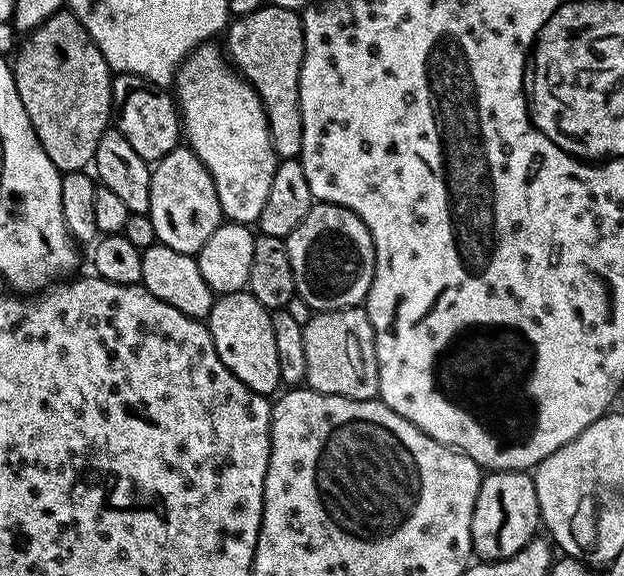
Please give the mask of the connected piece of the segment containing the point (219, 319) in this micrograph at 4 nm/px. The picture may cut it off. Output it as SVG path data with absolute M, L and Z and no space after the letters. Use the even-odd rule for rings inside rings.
M245 290L234 294L222 294L216 299L209 313L207 325L211 340L215 340L215 352L219 360L247 388L266 396L278 393L277 386L282 385L279 376L279 351L275 348L273 316L255 296ZM274 393L274 394L273 394Z

